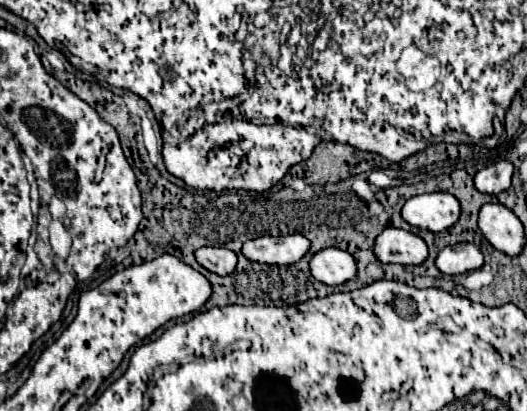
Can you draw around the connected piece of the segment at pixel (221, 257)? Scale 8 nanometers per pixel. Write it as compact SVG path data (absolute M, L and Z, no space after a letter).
M205 246L205 248L199 248L195 252L195 258L203 268L207 268L209 272L215 272L219 276L231 274L237 266L237 254L233 250L227 250L227 248Z

